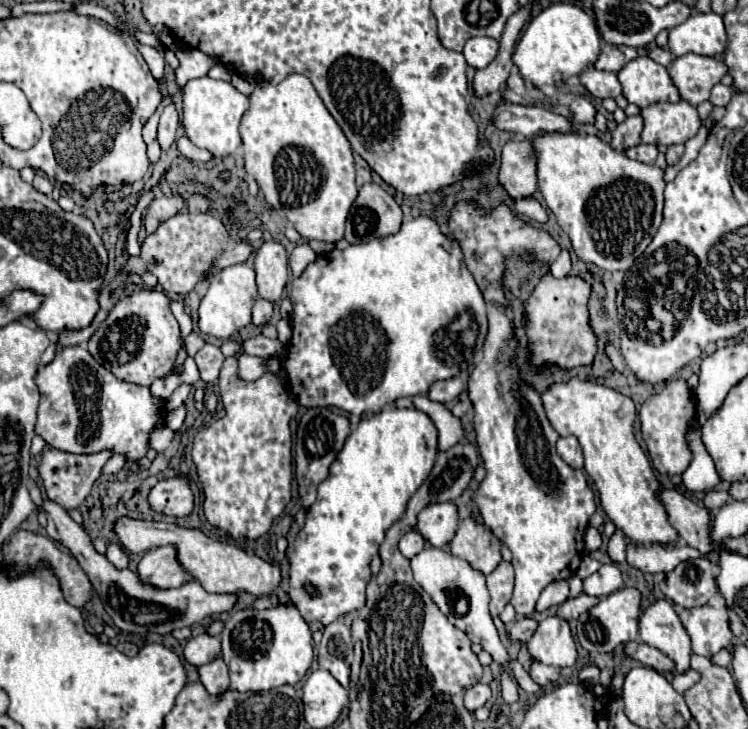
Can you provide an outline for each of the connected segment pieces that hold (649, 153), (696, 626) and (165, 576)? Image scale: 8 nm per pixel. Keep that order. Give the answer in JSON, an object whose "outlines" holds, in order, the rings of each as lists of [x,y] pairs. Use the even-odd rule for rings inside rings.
{"outlines":[[[[638,144],[636,148],[626,150],[626,156],[632,160],[638,160],[638,162],[644,162],[644,164],[654,164],[654,160],[658,156],[658,148],[652,144]]],[[[696,606],[682,610],[678,614],[686,634],[692,642],[692,652],[712,658],[716,652],[732,642],[732,632],[728,628],[728,610]]],[[[156,548],[152,552],[146,552],[138,564],[138,578],[144,584],[150,584],[160,590],[168,588],[180,588],[184,580],[188,580],[188,572],[176,564],[176,548]]]]}

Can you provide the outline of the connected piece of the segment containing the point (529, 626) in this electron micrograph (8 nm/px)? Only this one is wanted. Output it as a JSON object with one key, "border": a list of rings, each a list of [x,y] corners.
{"border":[[[520,618],[514,622],[512,630],[510,630],[510,640],[524,640],[528,642],[532,638],[532,634],[536,632],[538,622],[534,618]]]}

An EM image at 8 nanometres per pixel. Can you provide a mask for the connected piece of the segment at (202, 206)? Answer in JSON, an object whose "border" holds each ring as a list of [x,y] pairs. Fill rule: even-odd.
{"border":[[[194,194],[194,196],[190,196],[190,198],[188,198],[188,210],[200,210],[200,212],[208,212],[208,208],[210,208],[210,202],[208,202],[204,196]]]}

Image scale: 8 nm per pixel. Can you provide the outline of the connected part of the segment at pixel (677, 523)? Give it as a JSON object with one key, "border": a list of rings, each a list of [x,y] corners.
{"border":[[[662,488],[658,490],[658,500],[666,508],[668,522],[676,528],[680,540],[702,554],[708,554],[716,550],[716,544],[708,536],[708,510],[694,504],[690,498],[680,494],[674,488]]]}

